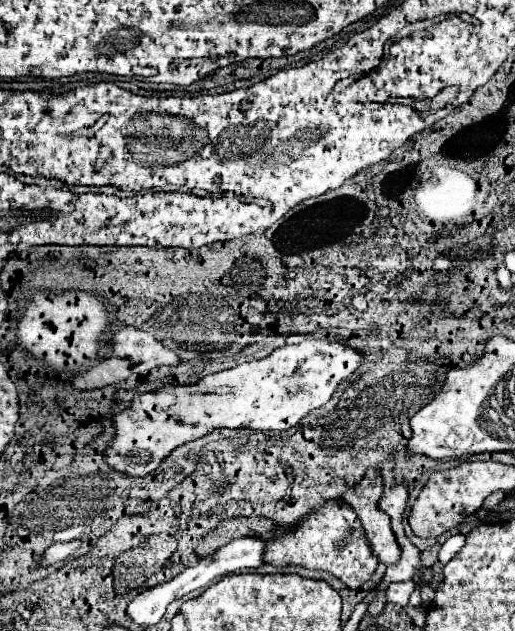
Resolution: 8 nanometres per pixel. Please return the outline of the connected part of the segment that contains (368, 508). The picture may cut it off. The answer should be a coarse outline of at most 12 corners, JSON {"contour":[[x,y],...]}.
{"contour":[[369,467],[343,495],[377,559],[401,555],[391,519],[379,509],[381,473]]}

